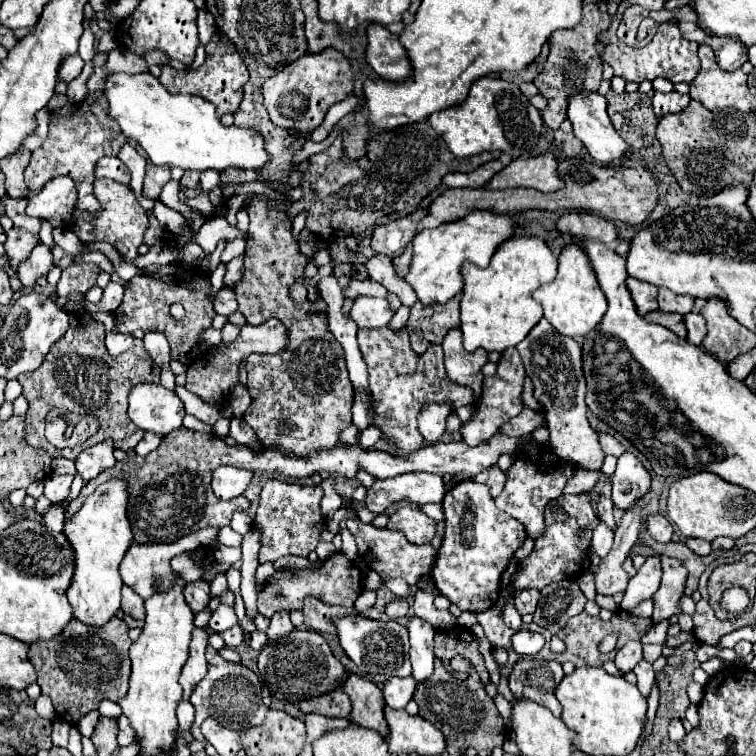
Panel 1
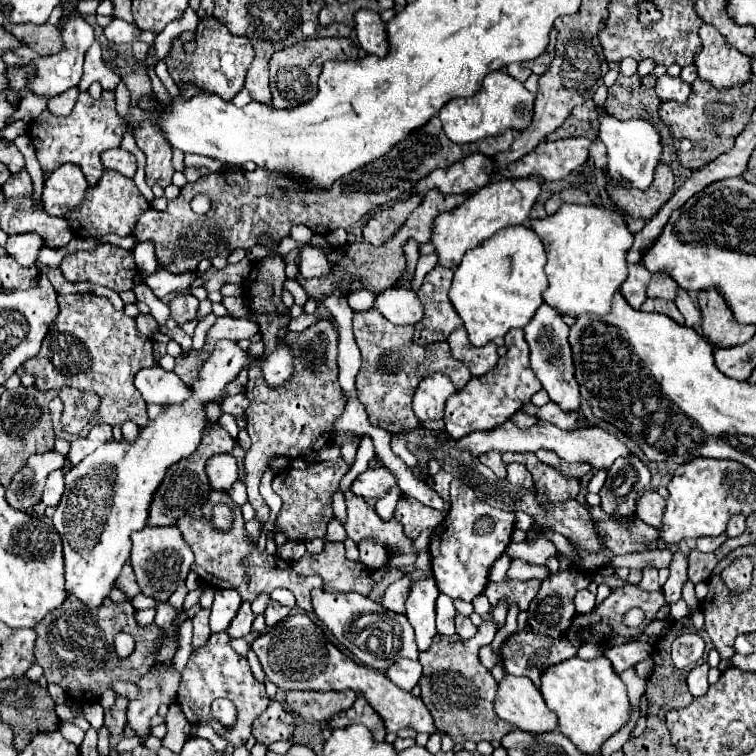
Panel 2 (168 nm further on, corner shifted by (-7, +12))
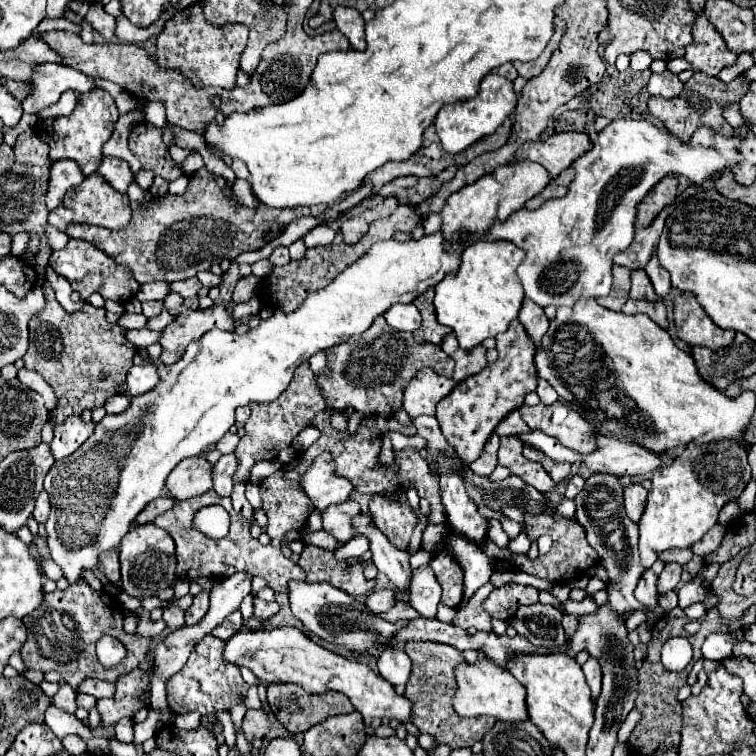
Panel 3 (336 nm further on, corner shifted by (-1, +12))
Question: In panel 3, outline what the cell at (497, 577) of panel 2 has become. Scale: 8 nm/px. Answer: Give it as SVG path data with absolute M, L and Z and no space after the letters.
M449 534L445 538L447 552L455 558L455 562L463 568L463 600L469 600L475 590L479 590L485 582L489 582L489 576L493 574L491 562L487 556L479 550L475 544L467 544L467 538L461 534Z

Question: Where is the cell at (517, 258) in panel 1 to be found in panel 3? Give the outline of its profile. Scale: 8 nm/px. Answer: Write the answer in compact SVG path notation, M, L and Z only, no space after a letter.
M479 242L463 252L457 276L449 276L435 286L433 304L437 320L455 332L463 350L479 346L485 338L495 338L497 334L505 332L509 324L517 318L525 294L515 272L523 258L525 252L513 242Z

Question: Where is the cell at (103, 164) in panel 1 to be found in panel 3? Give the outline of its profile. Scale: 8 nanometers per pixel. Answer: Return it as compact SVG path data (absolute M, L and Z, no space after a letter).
M113 156L103 158L103 162L101 162L101 166L99 166L97 172L99 172L117 192L121 192L121 194L127 194L127 188L129 188L129 184L133 182L133 172L131 172L129 164L127 164L125 160L121 160L121 158L113 158Z

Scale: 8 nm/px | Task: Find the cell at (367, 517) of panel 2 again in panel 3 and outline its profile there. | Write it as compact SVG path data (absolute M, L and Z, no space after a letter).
M347 500L345 504L333 504L321 512L323 516L323 530L335 536L341 542L347 542L353 536L351 518L359 514L359 504L355 500Z

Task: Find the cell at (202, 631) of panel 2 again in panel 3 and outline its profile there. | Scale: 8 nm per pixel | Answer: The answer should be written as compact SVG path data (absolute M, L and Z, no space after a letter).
M199 592L197 596L193 596L193 604L191 604L191 608L185 612L185 624L187 626L193 626L193 624L197 624L197 622L201 622L201 618L205 616L205 612L207 612L207 608L209 608L209 592Z

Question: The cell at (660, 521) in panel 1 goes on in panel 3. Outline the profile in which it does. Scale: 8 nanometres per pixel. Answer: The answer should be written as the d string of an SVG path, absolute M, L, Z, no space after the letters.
M629 484L623 488L623 504L625 504L625 512L627 516L637 522L645 510L645 502L647 502L647 490L641 484Z

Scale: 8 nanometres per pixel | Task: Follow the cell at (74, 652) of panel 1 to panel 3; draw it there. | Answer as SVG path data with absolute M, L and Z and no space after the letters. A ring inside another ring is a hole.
M83 578L77 584L71 584L65 592L55 590L51 594L45 594L41 608L23 618L23 624L27 628L27 642L21 648L25 666L41 672L55 670L73 690L77 690L85 678L117 682L119 676L125 676L143 660L147 660L151 646L149 638L139 638L135 634L129 636L123 632L121 612L123 608L115 596L109 596L105 590L93 590ZM101 636L113 636L127 648L127 656L115 668L105 668L97 660L95 644Z

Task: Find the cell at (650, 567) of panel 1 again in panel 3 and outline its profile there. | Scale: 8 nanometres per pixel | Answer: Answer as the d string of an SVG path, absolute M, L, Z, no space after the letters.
M645 570L645 574L641 576L639 584L637 584L637 590L635 590L635 598L647 608L647 610L653 610L657 606L657 598L659 598L659 592L657 592L657 576L653 574L653 570Z

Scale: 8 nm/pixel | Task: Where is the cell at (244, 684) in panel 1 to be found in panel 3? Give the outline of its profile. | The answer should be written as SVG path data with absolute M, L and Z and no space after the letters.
M205 636L195 644L185 666L175 676L171 676L167 684L169 708L175 714L183 714L191 710L199 712L201 716L207 716L213 712L229 712L235 704L245 700L249 686L243 682L239 668L225 662L221 654L223 654L223 640L219 638Z

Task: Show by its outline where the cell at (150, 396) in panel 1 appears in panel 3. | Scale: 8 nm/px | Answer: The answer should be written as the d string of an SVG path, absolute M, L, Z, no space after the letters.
M145 364L145 366L133 366L127 372L127 380L125 380L129 394L131 396L139 396L143 392L149 392L151 388L155 388L159 384L159 376L157 376L157 368L153 364Z

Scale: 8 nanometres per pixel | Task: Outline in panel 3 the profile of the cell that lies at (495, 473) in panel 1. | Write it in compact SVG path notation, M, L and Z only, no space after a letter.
M491 434L481 456L469 466L473 470L473 474L477 476L489 476L495 466L497 466L497 448L499 448L499 436L497 434Z

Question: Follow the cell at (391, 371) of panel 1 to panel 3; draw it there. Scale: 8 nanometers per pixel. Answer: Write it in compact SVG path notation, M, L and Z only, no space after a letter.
M379 316L371 324L369 332L353 336L347 342L333 346L329 356L329 374L317 374L317 386L327 400L327 408L345 410L347 406L365 412L367 416L391 418L403 400L403 390L409 380L421 368L433 368L437 374L451 378L453 360L445 356L439 346L417 344L409 332L397 332L387 326L385 318Z

